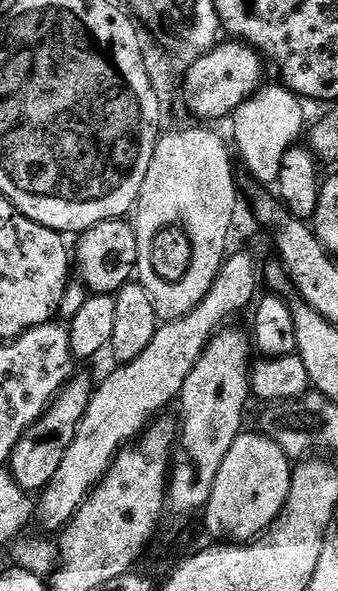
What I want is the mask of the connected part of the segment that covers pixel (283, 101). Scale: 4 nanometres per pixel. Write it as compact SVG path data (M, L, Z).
M265 85L241 104L231 117L234 126L234 146L253 178L262 183L275 185L283 166L284 154L293 147L303 130L304 108L301 97L285 85Z

